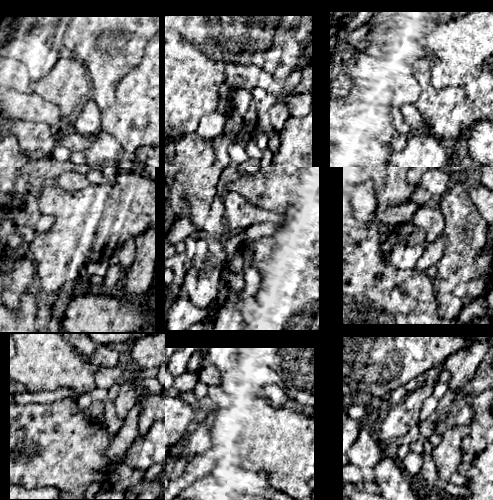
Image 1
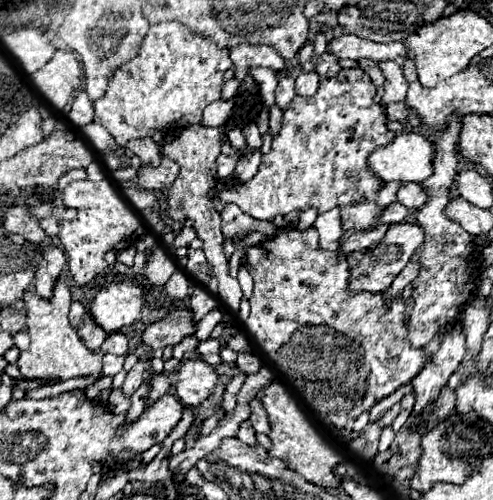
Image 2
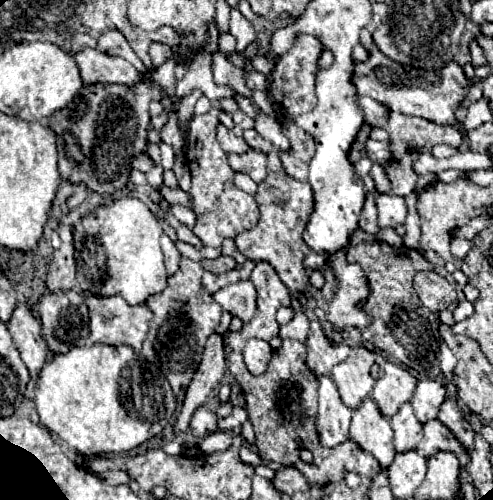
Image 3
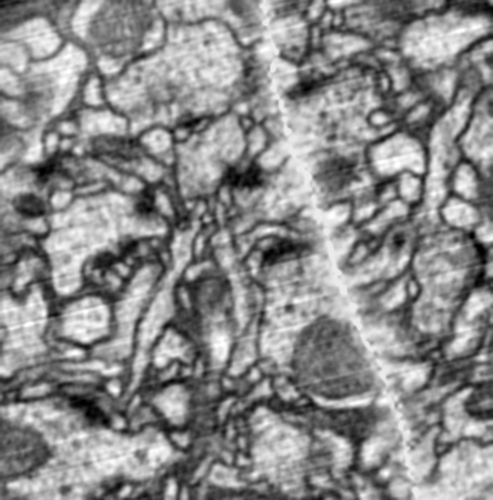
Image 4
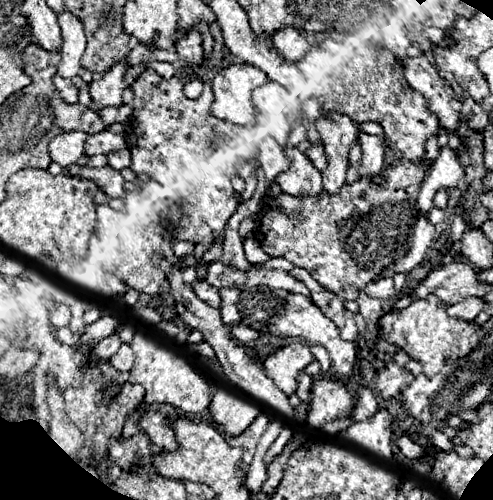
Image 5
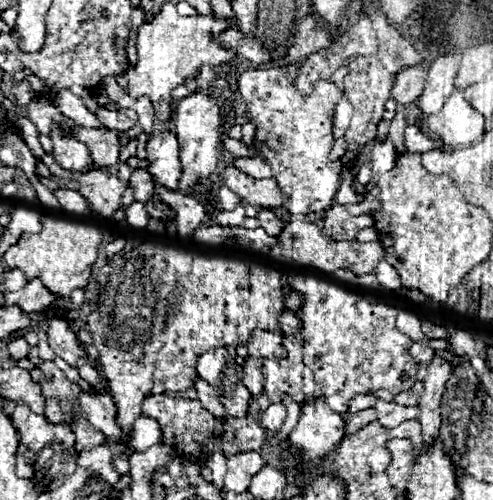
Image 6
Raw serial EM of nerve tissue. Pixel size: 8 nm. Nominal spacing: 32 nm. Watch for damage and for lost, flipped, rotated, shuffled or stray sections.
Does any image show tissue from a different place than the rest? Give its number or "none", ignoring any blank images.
3

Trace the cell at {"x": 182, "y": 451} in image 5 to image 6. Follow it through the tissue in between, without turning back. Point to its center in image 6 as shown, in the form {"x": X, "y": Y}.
{"x": 170, "y": 51}

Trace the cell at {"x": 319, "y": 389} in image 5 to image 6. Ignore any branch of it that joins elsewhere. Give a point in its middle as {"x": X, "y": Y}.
{"x": 105, "y": 194}

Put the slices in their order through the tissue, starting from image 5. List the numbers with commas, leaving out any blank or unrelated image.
5, 4, 2, 1, 6

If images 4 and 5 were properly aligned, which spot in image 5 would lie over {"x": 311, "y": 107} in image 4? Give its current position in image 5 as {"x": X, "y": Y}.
{"x": 150, "y": 139}

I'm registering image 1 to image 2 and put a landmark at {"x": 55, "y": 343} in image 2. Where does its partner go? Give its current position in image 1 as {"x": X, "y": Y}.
{"x": 41, "y": 350}

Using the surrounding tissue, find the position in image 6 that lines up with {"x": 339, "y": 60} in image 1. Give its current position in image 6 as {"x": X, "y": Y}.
{"x": 446, "y": 348}

